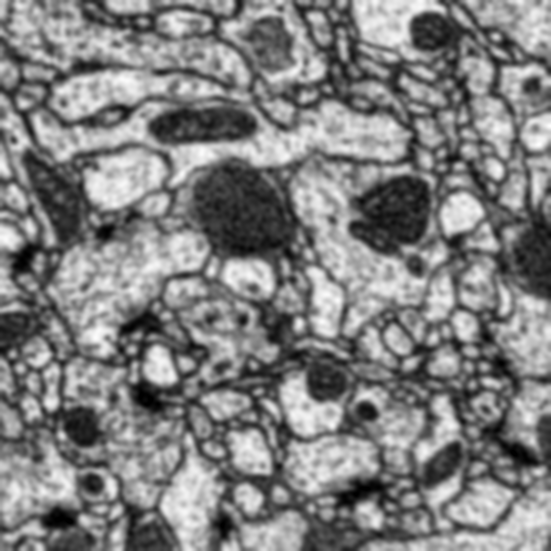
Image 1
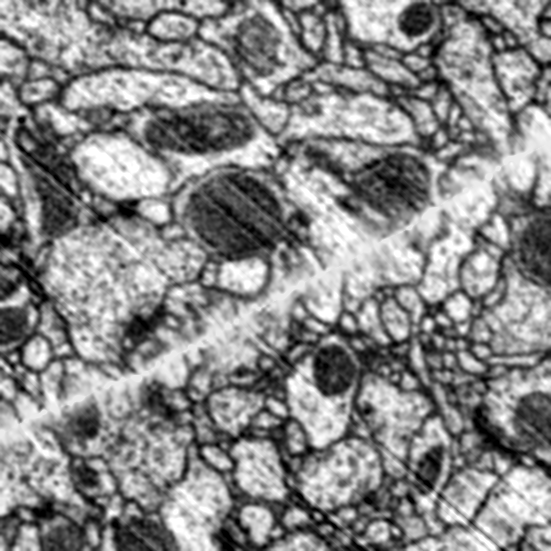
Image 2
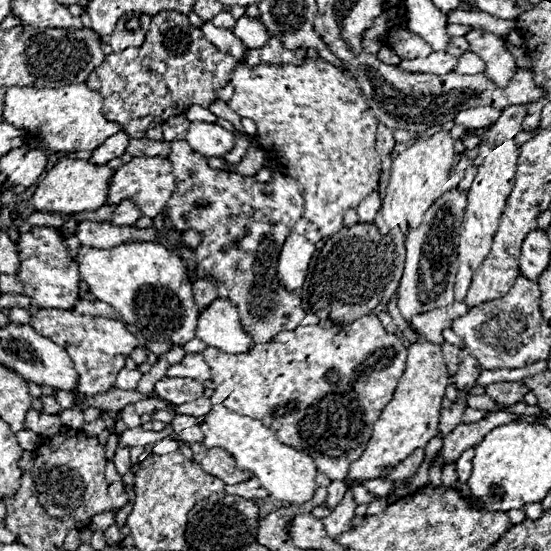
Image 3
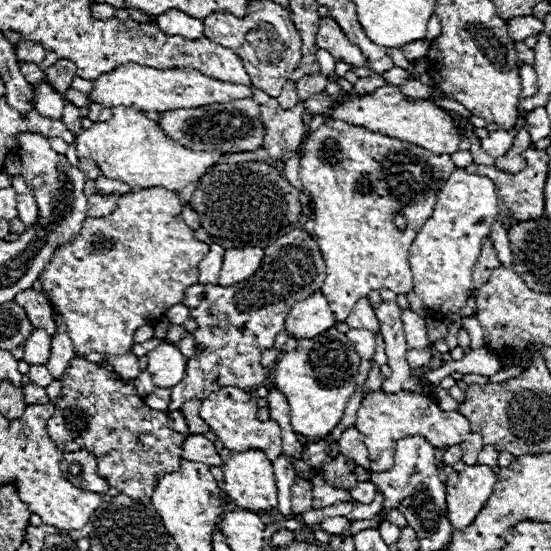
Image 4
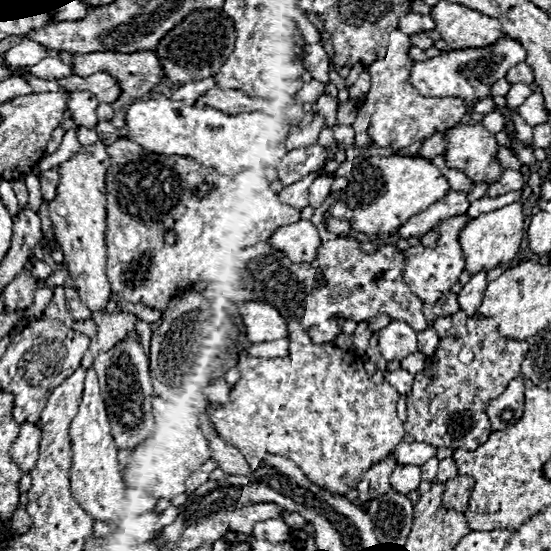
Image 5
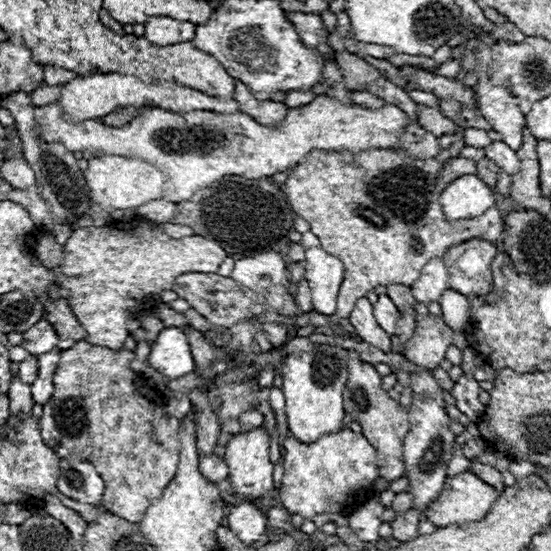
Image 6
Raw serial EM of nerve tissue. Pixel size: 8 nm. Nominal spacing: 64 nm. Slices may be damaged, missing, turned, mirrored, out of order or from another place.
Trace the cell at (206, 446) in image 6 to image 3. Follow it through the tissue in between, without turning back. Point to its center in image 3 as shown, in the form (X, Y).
(145, 147)

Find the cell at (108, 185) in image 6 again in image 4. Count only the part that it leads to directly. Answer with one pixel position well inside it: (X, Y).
(131, 148)

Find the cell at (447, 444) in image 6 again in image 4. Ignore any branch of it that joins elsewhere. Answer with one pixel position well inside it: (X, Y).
(413, 485)

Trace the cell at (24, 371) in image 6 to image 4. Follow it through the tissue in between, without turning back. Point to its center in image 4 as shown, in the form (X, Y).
(39, 375)

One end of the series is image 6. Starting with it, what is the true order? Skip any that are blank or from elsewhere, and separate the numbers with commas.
6, 1, 2, 3, 5, 4

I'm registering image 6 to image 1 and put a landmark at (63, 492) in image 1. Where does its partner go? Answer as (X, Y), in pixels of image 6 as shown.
(40, 480)

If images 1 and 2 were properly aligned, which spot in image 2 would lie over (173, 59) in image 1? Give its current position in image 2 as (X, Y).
(162, 63)

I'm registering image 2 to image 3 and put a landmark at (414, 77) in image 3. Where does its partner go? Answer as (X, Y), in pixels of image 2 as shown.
(26, 200)

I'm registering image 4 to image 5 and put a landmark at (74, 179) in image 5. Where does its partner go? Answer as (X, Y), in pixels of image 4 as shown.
(419, 118)

